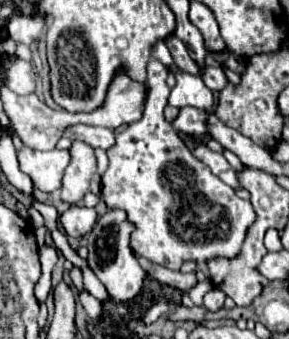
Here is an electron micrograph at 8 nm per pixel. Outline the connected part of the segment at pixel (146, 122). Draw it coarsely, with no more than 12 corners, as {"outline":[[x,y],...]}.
{"outline":[[143,118],[107,150],[101,196],[131,248],[171,270],[237,256],[255,220],[165,120]]}

